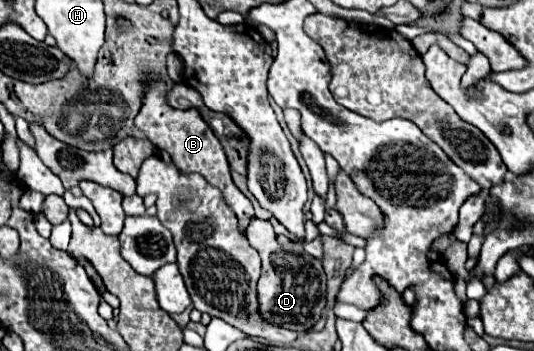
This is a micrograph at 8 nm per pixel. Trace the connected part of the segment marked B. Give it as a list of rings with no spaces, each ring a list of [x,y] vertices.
[[[151,82],[147,86],[147,94],[143,100],[143,108],[135,118],[135,126],[139,130],[143,130],[147,134],[147,138],[159,146],[161,150],[165,150],[173,164],[181,170],[181,172],[197,172],[201,174],[209,184],[217,186],[227,204],[233,208],[233,212],[239,218],[239,230],[241,234],[245,234],[249,222],[255,218],[255,210],[251,206],[251,202],[241,194],[241,190],[233,184],[231,180],[231,172],[229,172],[229,162],[225,158],[223,146],[217,140],[217,136],[213,134],[213,130],[205,124],[205,120],[201,120],[197,110],[173,110],[167,102],[165,102],[165,84],[163,82]]]

